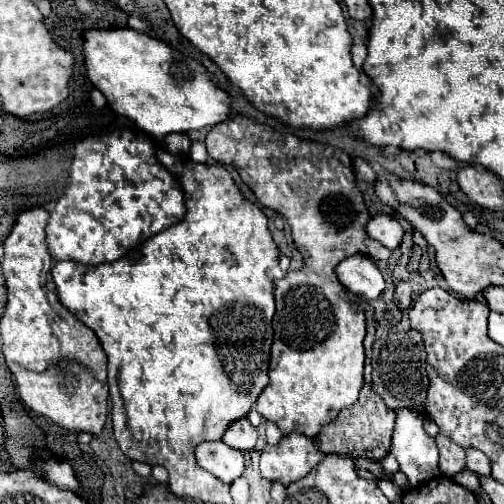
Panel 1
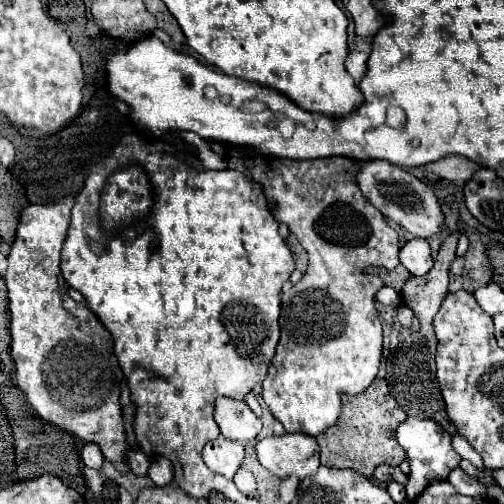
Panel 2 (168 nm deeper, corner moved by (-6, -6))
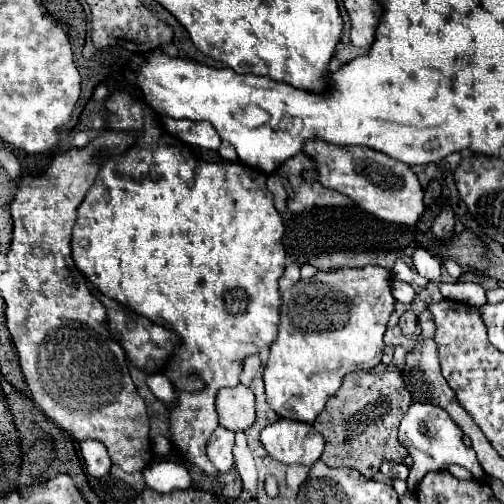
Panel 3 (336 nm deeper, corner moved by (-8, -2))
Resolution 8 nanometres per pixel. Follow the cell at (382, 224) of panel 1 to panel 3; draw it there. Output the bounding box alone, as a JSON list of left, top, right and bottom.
[412,248,440,284]

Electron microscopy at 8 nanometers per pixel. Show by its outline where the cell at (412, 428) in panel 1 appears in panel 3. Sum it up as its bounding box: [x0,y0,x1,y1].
[398,402,484,492]

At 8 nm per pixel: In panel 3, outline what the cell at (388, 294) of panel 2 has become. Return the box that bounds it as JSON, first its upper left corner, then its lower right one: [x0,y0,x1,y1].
[392,280,416,304]

